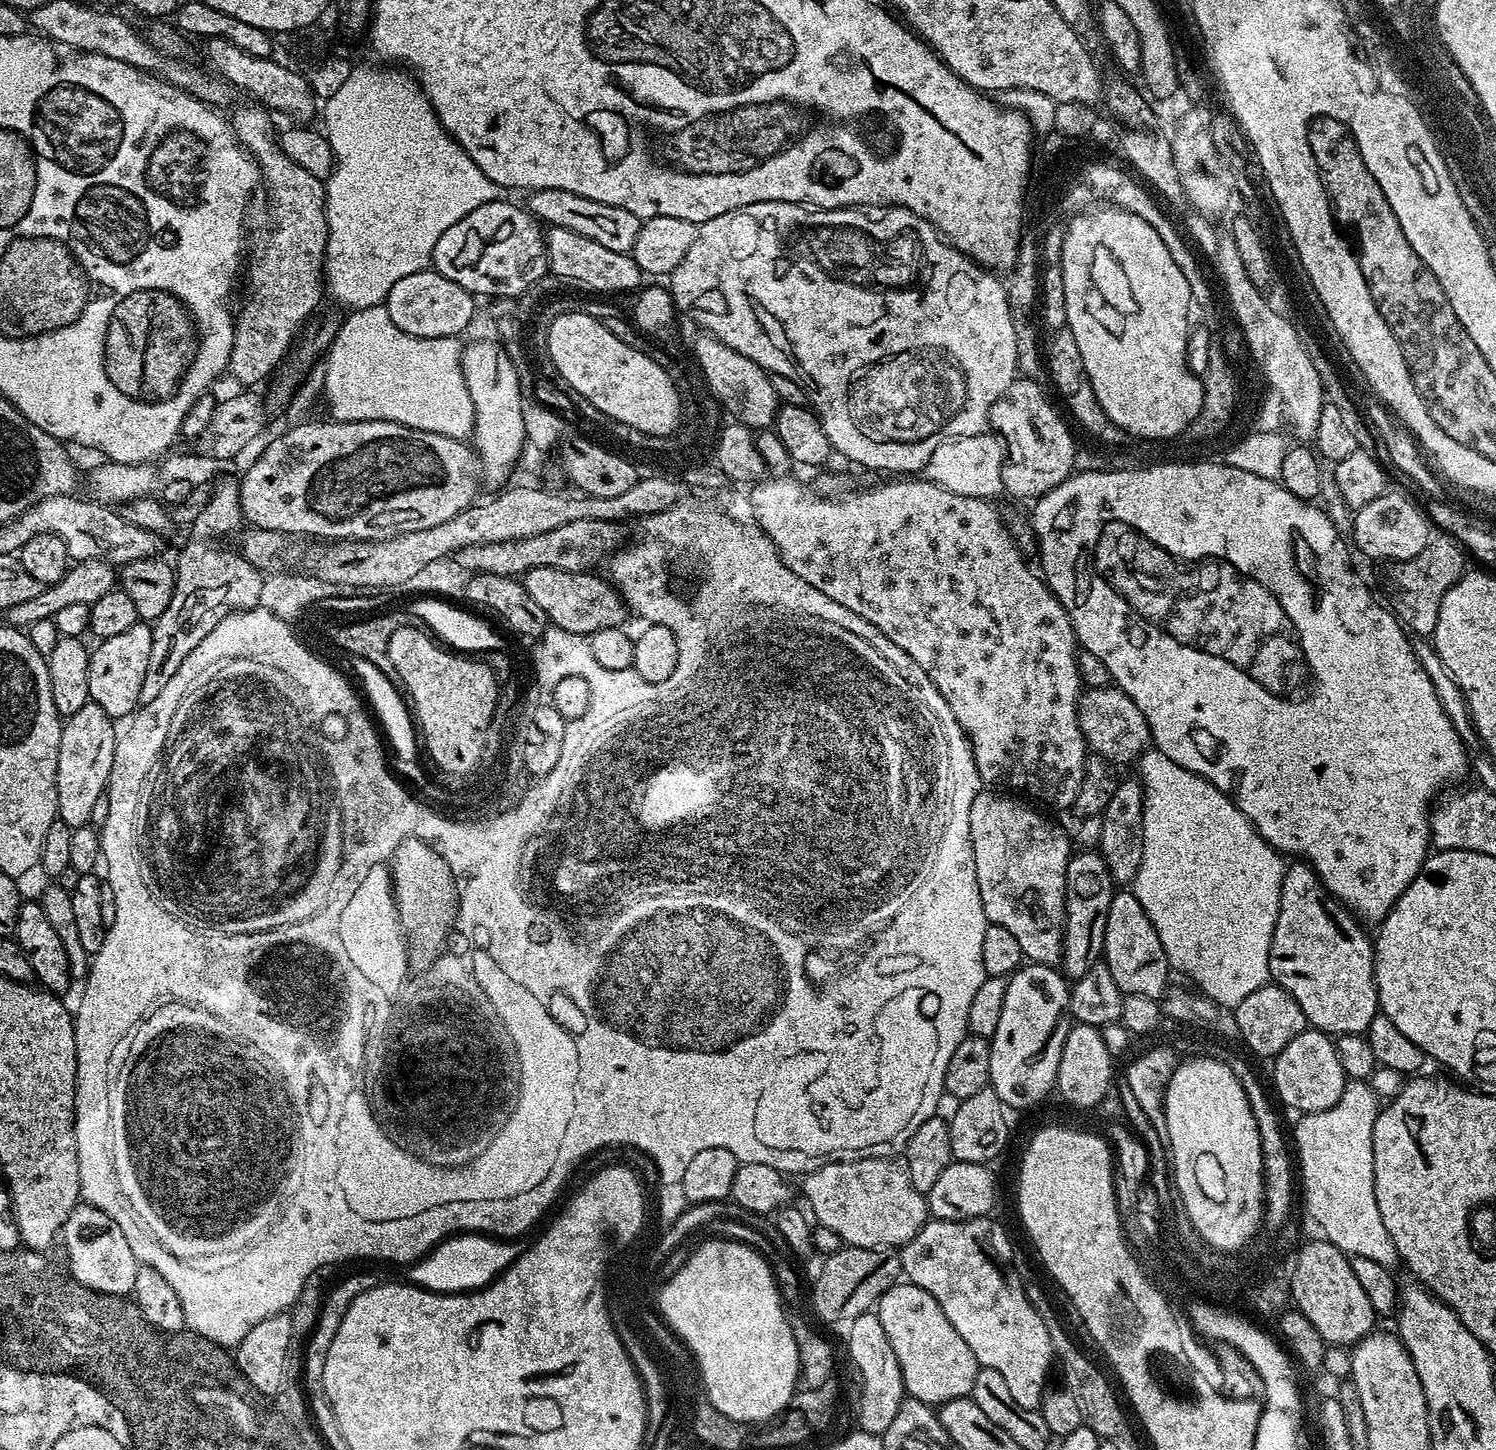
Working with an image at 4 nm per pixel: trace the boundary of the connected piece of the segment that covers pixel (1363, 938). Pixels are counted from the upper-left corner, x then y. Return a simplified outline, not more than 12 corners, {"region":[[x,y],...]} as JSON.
{"region":[[1284,869],[1271,979],[1333,1037],[1380,1012],[1371,935]]}

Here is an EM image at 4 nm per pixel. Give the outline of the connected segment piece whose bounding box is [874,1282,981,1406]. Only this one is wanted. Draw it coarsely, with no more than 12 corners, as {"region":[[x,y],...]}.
{"region":[[909,1282],[874,1311],[911,1399],[967,1397],[981,1366],[933,1294]]}

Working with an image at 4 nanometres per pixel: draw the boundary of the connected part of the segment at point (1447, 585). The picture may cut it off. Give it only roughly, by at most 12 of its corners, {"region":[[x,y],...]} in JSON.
{"region":[[1436,530],[1414,558],[1379,565],[1383,599],[1431,637],[1466,574],[1465,545]]}

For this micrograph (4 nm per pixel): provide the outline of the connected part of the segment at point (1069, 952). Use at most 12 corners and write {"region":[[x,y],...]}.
{"region":[[1099,851],[1066,866],[1062,972],[1085,976],[1104,950],[1114,881]]}

